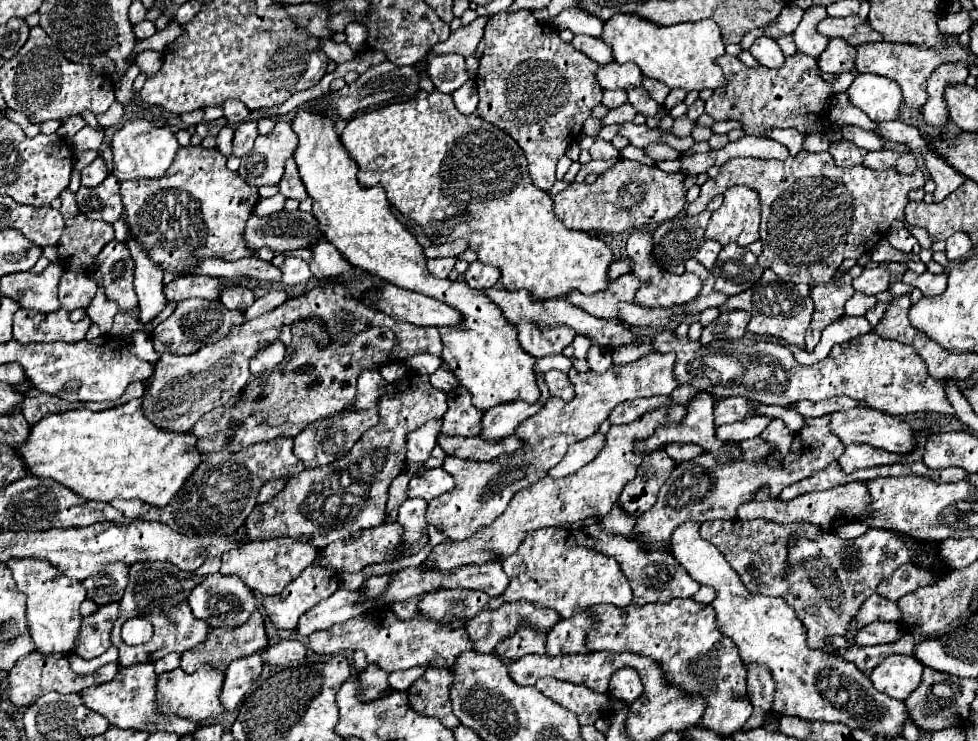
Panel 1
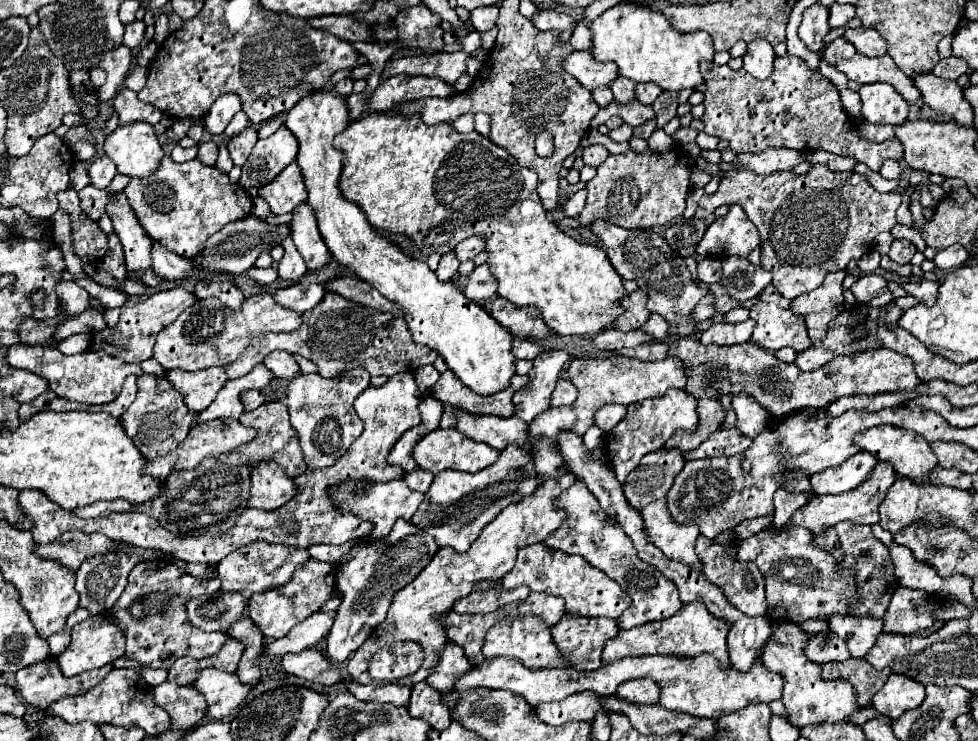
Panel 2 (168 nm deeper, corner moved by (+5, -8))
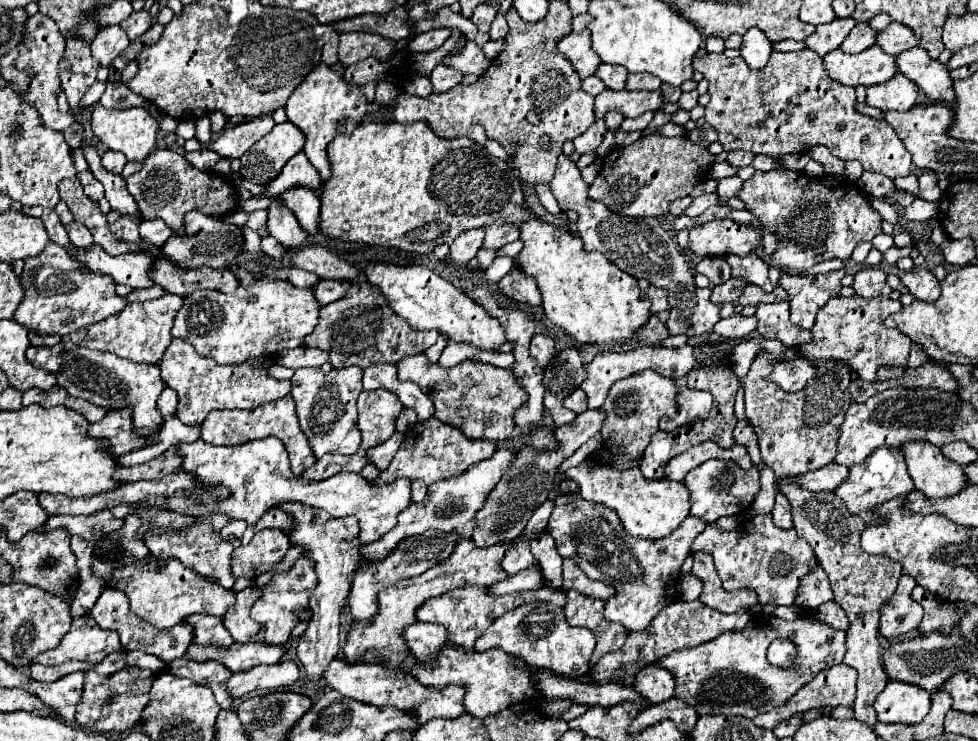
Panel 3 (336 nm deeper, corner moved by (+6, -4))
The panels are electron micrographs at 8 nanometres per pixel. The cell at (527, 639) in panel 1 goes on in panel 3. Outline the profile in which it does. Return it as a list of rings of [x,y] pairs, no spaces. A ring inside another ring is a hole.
[[[532,602],[506,612],[496,618],[484,636],[480,636],[474,644],[476,652],[486,652],[490,648],[502,648],[512,656],[524,658],[530,666],[540,666],[570,678],[584,676],[588,672],[588,662],[596,644],[596,636],[588,628],[572,628],[568,626],[562,608],[548,602]]]

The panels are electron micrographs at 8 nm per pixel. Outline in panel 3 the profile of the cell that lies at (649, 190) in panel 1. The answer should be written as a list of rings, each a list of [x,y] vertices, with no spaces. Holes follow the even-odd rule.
[[[646,134],[630,146],[614,148],[602,160],[602,170],[598,172],[596,180],[590,184],[588,196],[592,200],[604,202],[612,212],[618,212],[624,216],[662,216],[668,212],[668,208],[674,200],[688,196],[696,184],[706,180],[712,162],[714,162],[714,156],[708,154],[704,146],[696,146],[684,136],[682,138],[680,136],[678,138],[666,138],[660,134]]]

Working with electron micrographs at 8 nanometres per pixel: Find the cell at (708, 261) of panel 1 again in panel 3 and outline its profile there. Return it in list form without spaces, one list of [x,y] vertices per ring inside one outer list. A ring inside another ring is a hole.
[[[706,256],[696,264],[696,272],[710,278],[712,284],[724,284],[730,278],[728,262],[722,256]]]

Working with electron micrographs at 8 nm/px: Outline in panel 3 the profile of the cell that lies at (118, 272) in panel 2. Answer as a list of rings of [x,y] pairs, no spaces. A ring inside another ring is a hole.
[[[110,212],[106,218],[108,218],[108,226],[110,226],[112,234],[118,240],[128,242],[128,244],[138,244],[138,240],[140,240],[140,234],[138,234],[140,220],[134,220],[134,218],[128,218],[128,216],[120,216],[118,212]]]

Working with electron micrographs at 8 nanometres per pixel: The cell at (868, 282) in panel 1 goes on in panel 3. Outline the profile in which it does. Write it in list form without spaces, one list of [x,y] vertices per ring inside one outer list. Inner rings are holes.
[[[864,268],[854,276],[854,290],[862,298],[888,296],[892,288],[886,284],[886,272],[880,268]]]

